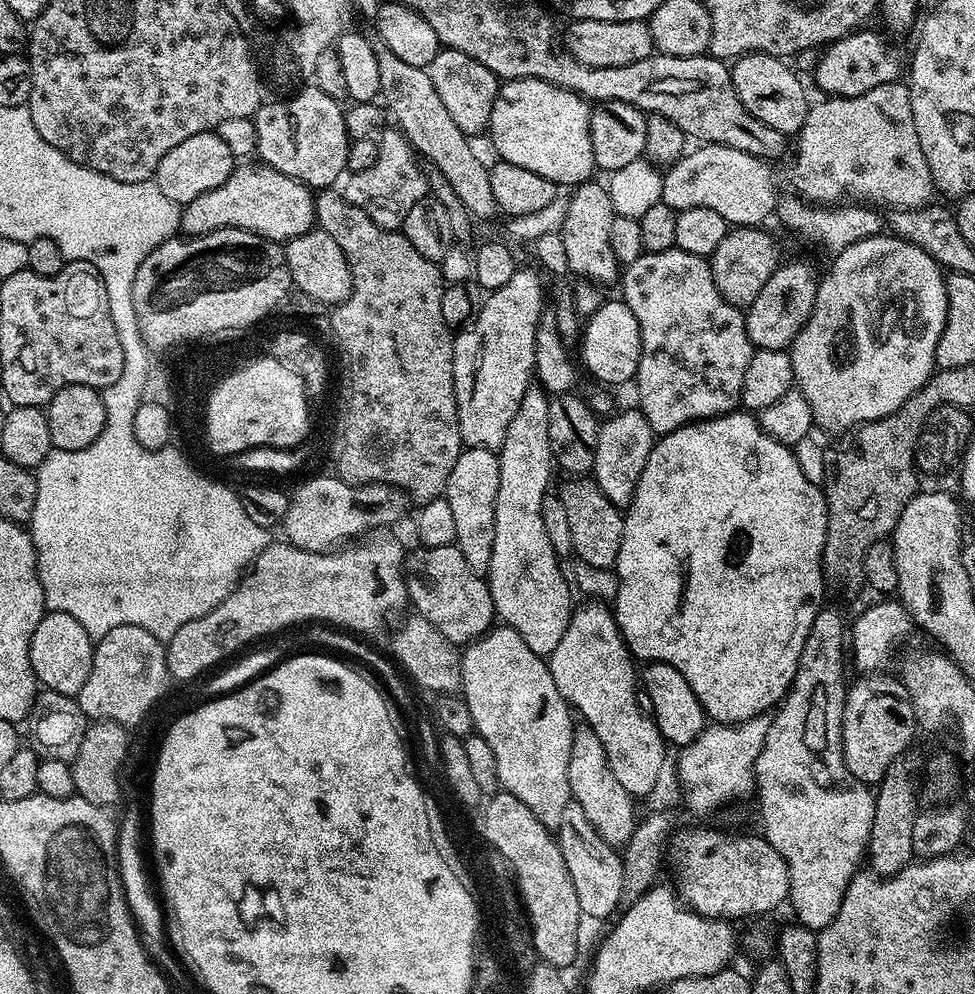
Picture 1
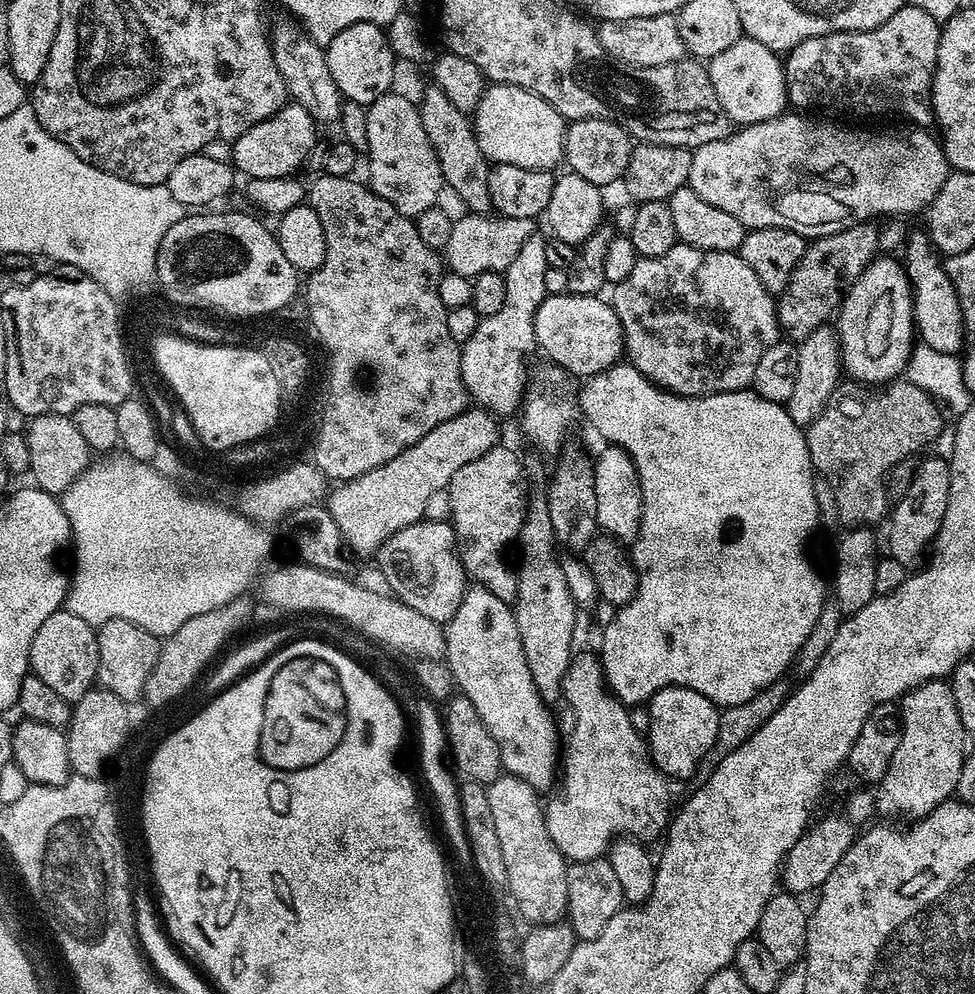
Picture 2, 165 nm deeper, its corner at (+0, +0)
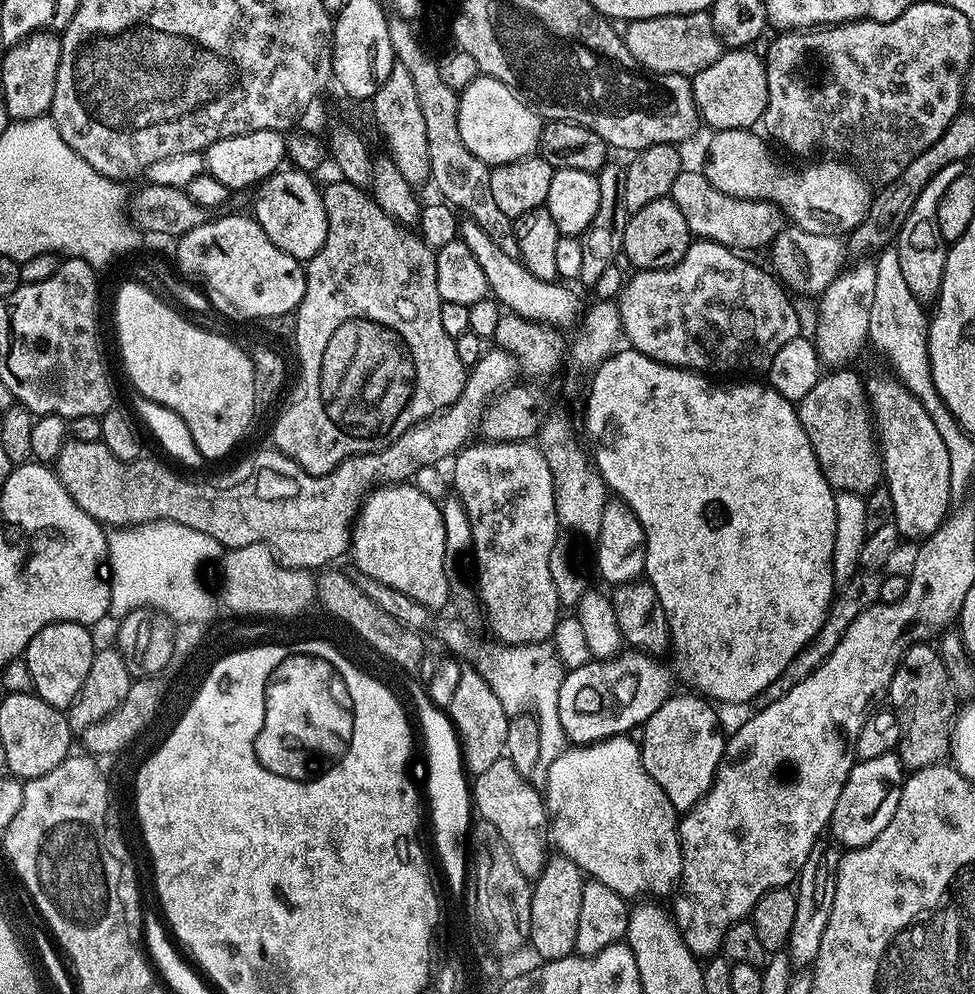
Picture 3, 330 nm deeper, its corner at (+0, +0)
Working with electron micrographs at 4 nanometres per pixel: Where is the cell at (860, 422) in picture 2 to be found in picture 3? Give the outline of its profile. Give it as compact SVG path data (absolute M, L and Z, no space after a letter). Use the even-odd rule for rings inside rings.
M828 370L820 377L820 381L798 402L800 421L806 430L806 438L810 438L810 446L818 458L818 466L822 474L836 492L858 492L867 494L876 489L882 480L882 451L878 443L878 428L870 411L870 399L866 391L865 381L852 370Z

